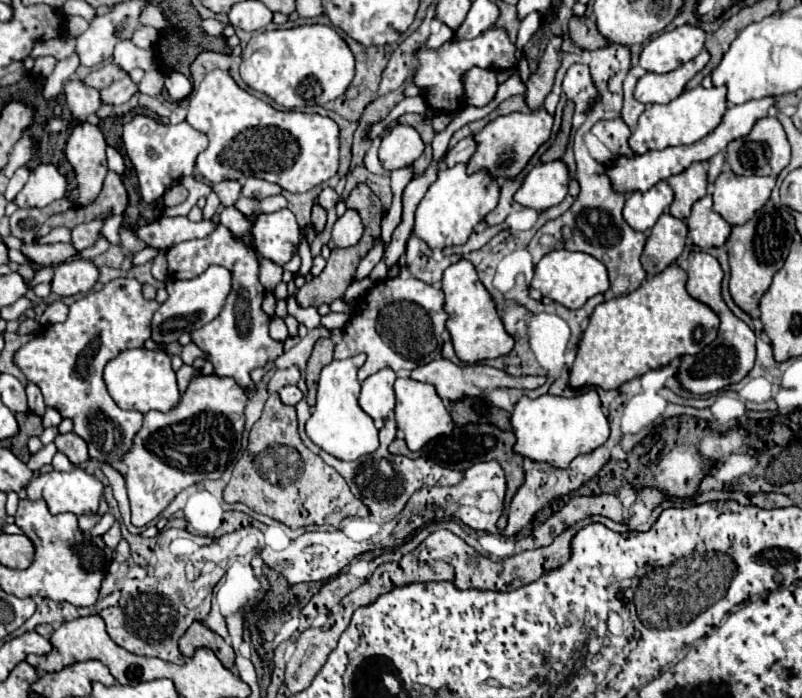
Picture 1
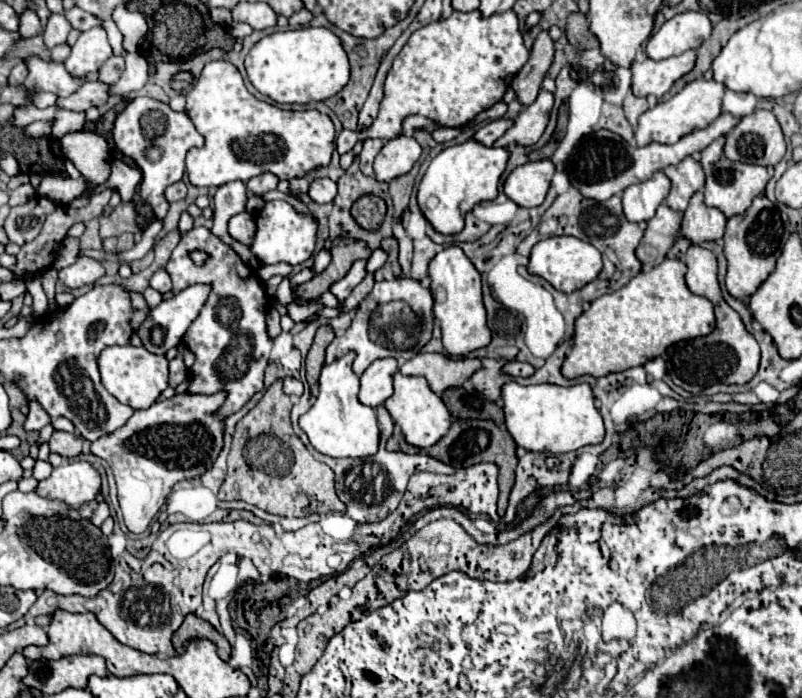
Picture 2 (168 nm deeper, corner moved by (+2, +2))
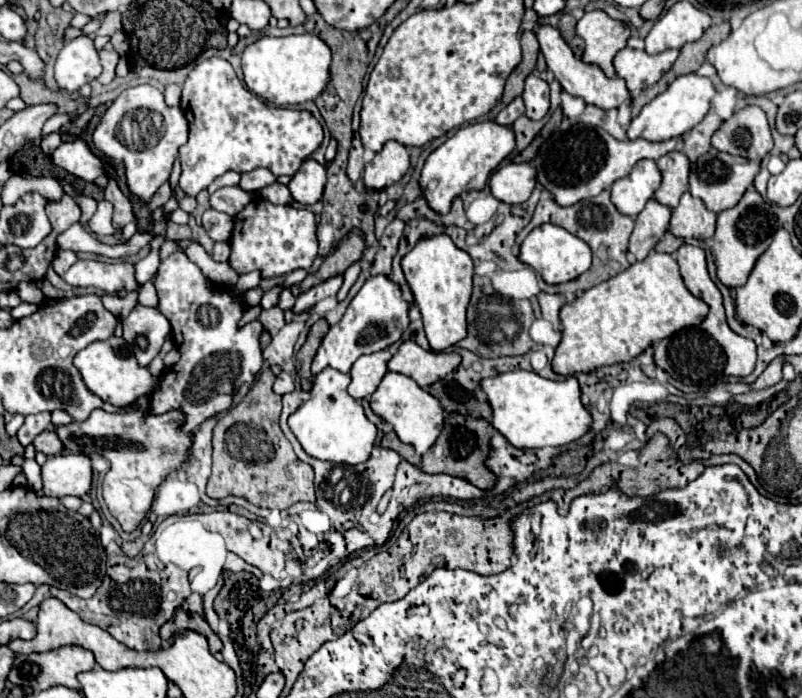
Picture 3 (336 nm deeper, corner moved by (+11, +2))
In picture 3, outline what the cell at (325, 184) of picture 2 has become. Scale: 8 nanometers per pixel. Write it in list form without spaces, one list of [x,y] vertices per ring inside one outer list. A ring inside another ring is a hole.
[[[305,160],[289,182],[289,190],[295,202],[311,206],[321,200],[325,188],[325,166],[315,160]]]

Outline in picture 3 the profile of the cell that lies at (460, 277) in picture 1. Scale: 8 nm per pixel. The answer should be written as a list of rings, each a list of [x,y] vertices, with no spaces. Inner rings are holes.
[[[439,234],[433,238],[421,240],[405,258],[403,272],[411,286],[413,298],[421,310],[425,334],[435,352],[443,352],[455,346],[467,336],[467,306],[471,298],[471,278],[473,262],[467,252],[459,250],[449,236]]]

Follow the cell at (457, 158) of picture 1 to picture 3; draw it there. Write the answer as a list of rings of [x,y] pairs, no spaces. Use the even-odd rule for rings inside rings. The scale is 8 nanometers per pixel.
[[[517,96],[517,100],[513,100],[511,104],[507,104],[499,114],[497,114],[497,118],[495,118],[495,122],[499,124],[499,126],[511,126],[521,114],[525,112],[525,106],[523,106],[523,98],[521,96]]]

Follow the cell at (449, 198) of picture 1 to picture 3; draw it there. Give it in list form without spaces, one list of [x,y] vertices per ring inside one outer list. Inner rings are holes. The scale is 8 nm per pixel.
[[[477,122],[467,128],[459,128],[455,136],[445,140],[435,152],[431,152],[423,164],[419,186],[429,208],[437,214],[449,214],[451,204],[457,196],[471,190],[483,190],[491,172],[501,164],[505,156],[515,148],[515,136],[511,128],[495,122]]]

